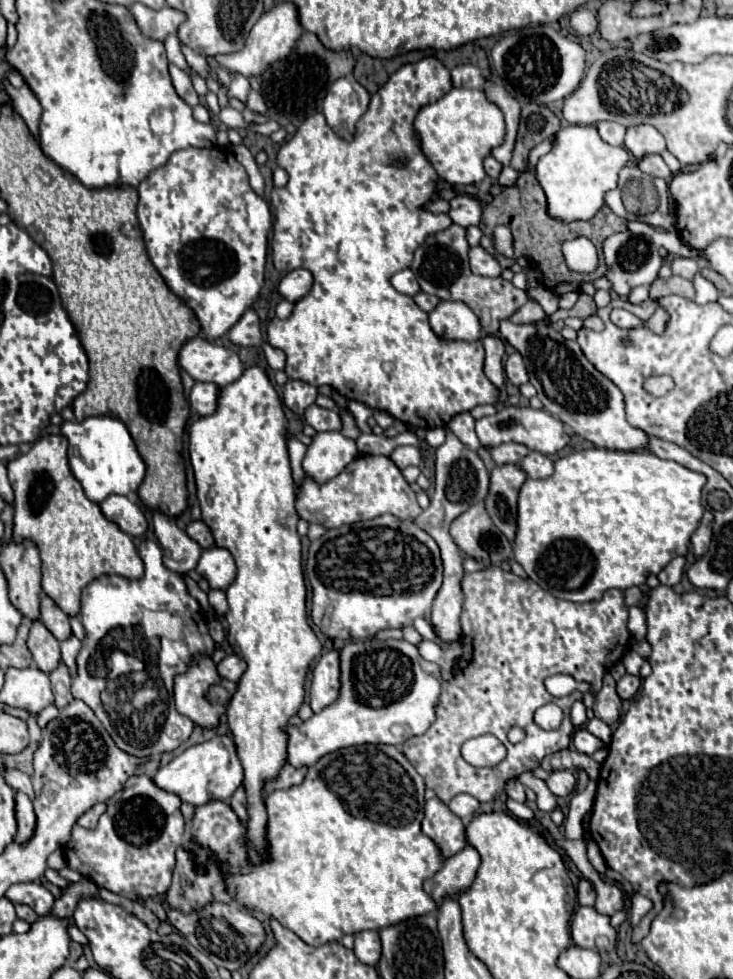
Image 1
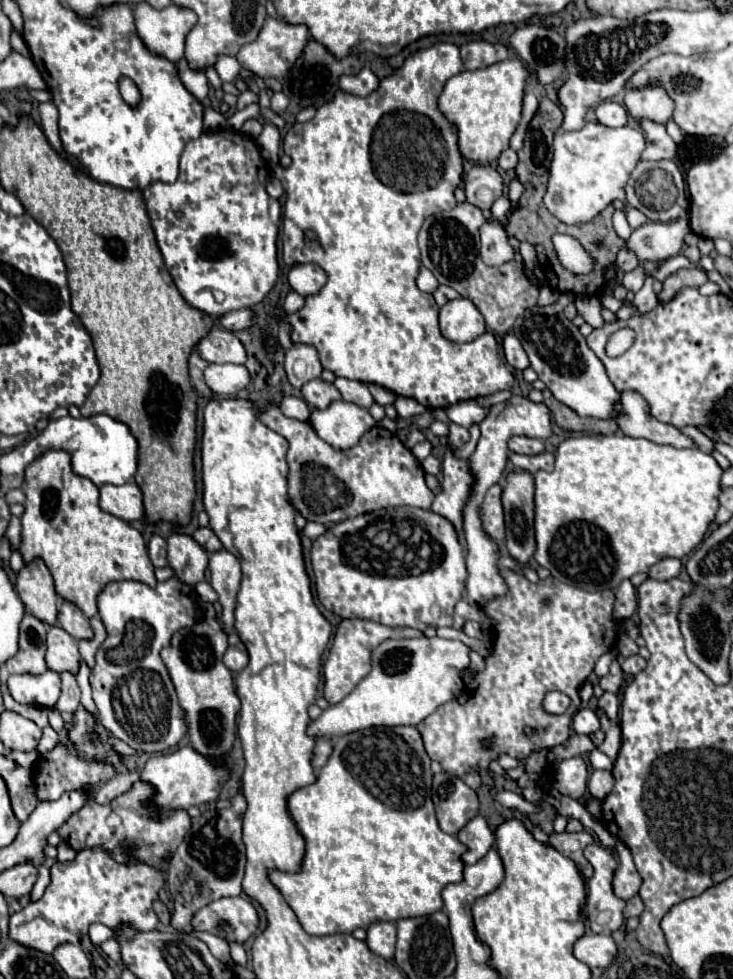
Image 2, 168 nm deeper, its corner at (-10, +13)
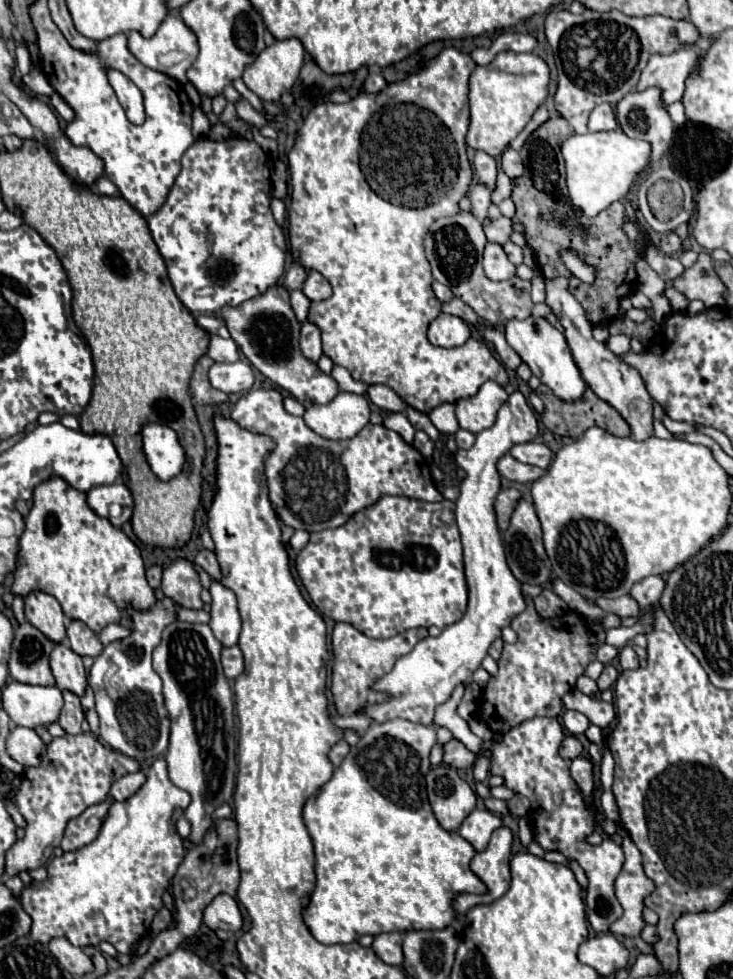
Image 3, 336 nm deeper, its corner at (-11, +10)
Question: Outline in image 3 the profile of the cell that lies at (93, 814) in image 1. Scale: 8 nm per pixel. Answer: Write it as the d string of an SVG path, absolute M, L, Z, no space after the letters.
M143 771L129 773L129 775L117 779L117 781L111 785L109 799L111 799L111 801L125 801L125 799L131 797L143 783L145 783L145 773L143 773Z

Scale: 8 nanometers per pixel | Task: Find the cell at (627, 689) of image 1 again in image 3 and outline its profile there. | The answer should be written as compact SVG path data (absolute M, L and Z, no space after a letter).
M631 645L623 647L621 653L619 653L619 663L621 663L621 669L639 669L639 657L637 653L633 651Z

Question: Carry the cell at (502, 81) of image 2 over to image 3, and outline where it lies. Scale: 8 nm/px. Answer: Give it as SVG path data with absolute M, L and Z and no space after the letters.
M533 53L497 55L489 65L475 67L469 77L469 111L471 123L467 131L467 145L477 151L485 151L491 157L501 155L509 143L521 133L531 119L533 111L545 101L549 85L547 63Z

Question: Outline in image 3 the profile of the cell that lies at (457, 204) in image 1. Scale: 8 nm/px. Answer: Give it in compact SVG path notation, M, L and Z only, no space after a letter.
M475 151L475 161L473 161L477 179L481 185L489 185L491 191L497 189L497 163L491 155L483 151Z

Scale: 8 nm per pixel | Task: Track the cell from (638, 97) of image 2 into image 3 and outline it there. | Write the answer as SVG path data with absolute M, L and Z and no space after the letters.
M683 47L671 55L653 55L641 73L637 91L657 87L661 89L661 103L671 105L683 97L685 79L695 69L695 63L697 51L693 47Z

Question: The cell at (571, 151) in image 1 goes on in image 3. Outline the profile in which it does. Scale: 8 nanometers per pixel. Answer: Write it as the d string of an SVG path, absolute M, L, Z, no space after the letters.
M621 129L605 133L585 133L571 135L563 145L561 153L565 157L567 171L567 189L571 207L577 209L577 215L595 217L611 203L621 201L629 191L633 177L647 165L651 155L651 145L641 139L631 139L621 133Z

